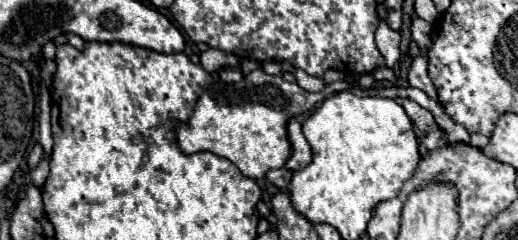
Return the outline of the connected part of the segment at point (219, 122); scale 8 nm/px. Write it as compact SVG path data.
M262 69L252 71L240 83L232 83L232 85L216 83L202 91L202 95L194 105L192 117L186 123L180 123L176 127L178 147L186 155L210 151L214 155L220 155L232 161L242 171L244 177L262 179L270 169L284 167L284 163L290 157L290 141L286 135L288 117L302 115L304 111L312 109L318 101L345 90L359 97L382 97L382 95L364 95L364 91L368 89L390 89L390 87L373 87L371 78L373 78L371 75L364 74L353 83L337 81L317 93L306 93L296 83L288 83L282 77L268 75Z

